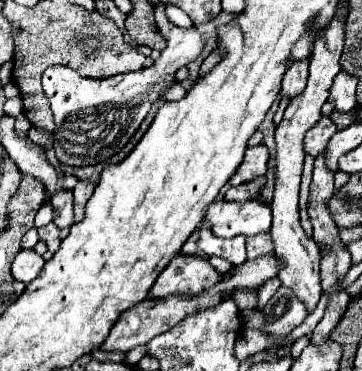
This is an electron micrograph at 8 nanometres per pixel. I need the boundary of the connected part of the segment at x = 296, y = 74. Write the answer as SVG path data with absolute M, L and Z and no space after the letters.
M308 58L306 60L294 60L286 74L284 74L284 80L282 80L282 92L284 96L288 98L294 98L298 96L304 86L306 86L306 80L308 80Z

